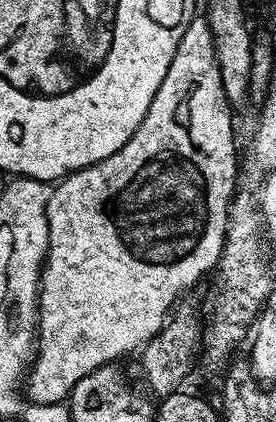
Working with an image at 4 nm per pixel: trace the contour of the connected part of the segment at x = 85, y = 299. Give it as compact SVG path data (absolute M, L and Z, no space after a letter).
M196 16L191 19L189 28L185 28L185 36L181 36L181 44L177 44L177 52L173 56L173 64L165 72L165 80L161 80L161 88L157 88L157 96L153 96L153 104L149 104L149 112L145 112L145 120L133 132L133 136L113 156L101 160L84 170L68 174L52 189L47 205L47 259L43 262L43 273L39 276L39 321L37 323L37 349L33 361L25 375L25 394L31 402L37 404L57 404L70 399L71 390L89 372L99 366L110 366L120 361L122 354L130 350L138 351L140 347L151 341L163 329L172 313L173 307L180 301L179 294L191 290L207 273L214 271L223 254L223 242L227 239L227 216L229 203L236 193L235 187L235 134L231 131L232 107L227 105L225 88L221 84L221 72L217 68L217 56L213 48L213 32L209 28L206 17Z

